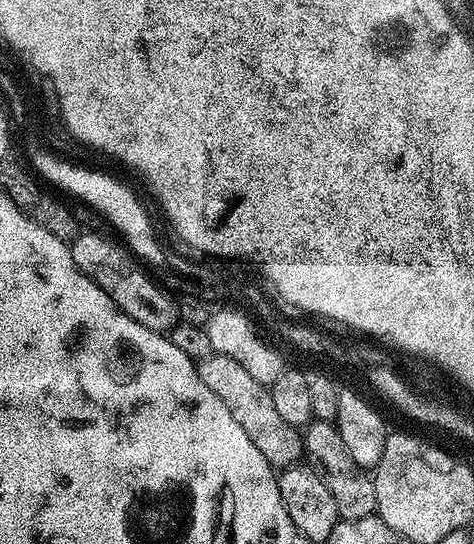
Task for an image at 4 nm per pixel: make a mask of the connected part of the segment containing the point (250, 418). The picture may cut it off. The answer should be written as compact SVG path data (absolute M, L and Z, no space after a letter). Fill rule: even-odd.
M208 354L197 362L197 371L199 380L203 380L203 384L207 384L207 388L211 388L211 392L223 400L223 404L227 404L227 412L235 416L235 424L247 432L247 440L251 440L251 444L263 452L263 460L267 460L269 466L284 468L296 466L302 461L302 431L279 417L279 411L269 395L269 387L259 384L259 380L250 376L236 360L231 360L231 356Z

